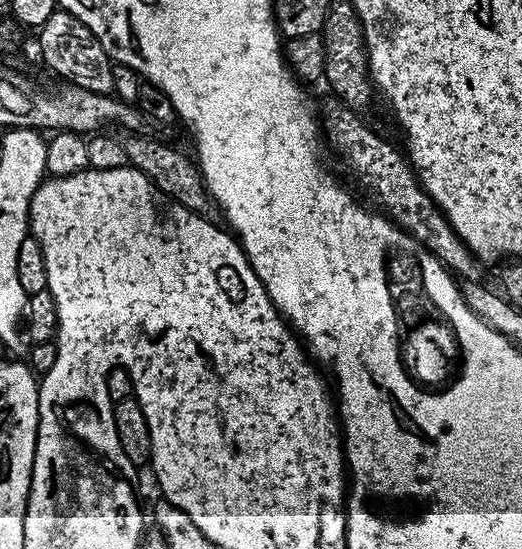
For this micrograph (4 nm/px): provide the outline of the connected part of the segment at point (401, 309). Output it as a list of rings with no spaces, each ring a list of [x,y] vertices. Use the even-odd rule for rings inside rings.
[[[389,295],[389,307],[393,307],[393,351],[397,351],[397,367],[401,367],[405,383],[417,395],[449,395],[465,379],[465,367],[469,367],[465,343],[461,343],[453,319],[437,307],[437,299],[433,297],[419,307],[417,303],[393,303],[393,295]]]

